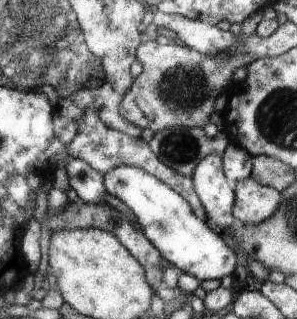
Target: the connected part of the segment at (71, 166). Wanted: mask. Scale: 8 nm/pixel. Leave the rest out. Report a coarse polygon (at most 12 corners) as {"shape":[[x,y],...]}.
{"shape":[[78,158],[65,167],[84,203],[107,204],[103,174]]}

